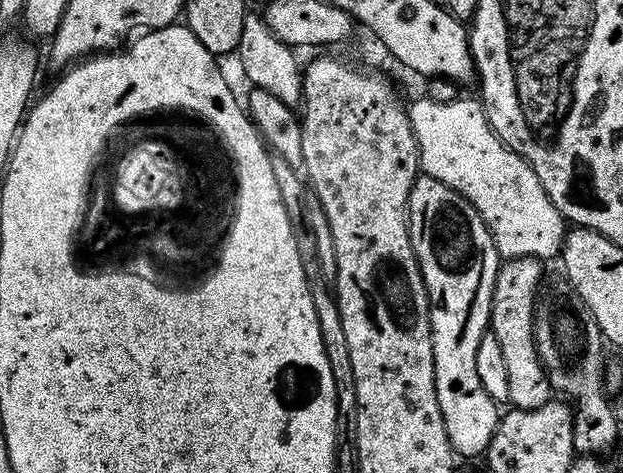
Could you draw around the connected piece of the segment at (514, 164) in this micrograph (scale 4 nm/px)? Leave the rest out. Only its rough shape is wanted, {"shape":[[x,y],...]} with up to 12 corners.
{"shape":[[478,98],[410,104],[422,174],[500,260],[562,252],[563,214]]}

